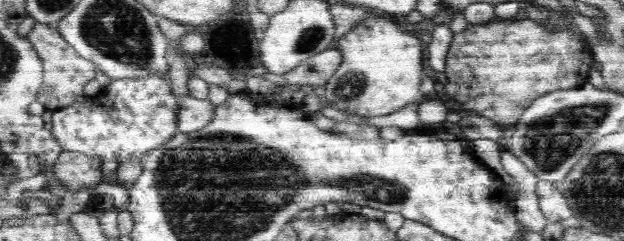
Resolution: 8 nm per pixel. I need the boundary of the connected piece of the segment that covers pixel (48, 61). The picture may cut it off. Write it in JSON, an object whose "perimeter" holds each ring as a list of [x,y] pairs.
{"perimeter":[[[37,22],[26,38],[31,42],[33,50],[37,52],[37,56],[43,62],[43,83],[36,95],[37,101],[42,103],[47,110],[54,111],[61,107],[67,107],[67,105],[75,103],[77,97],[84,96],[85,85],[91,79],[95,79],[95,74],[98,72],[95,64],[81,58],[54,26]]]}

